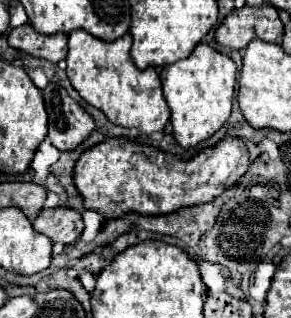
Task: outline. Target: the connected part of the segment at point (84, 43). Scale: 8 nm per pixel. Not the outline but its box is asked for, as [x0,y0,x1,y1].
[67,31,169,135]

